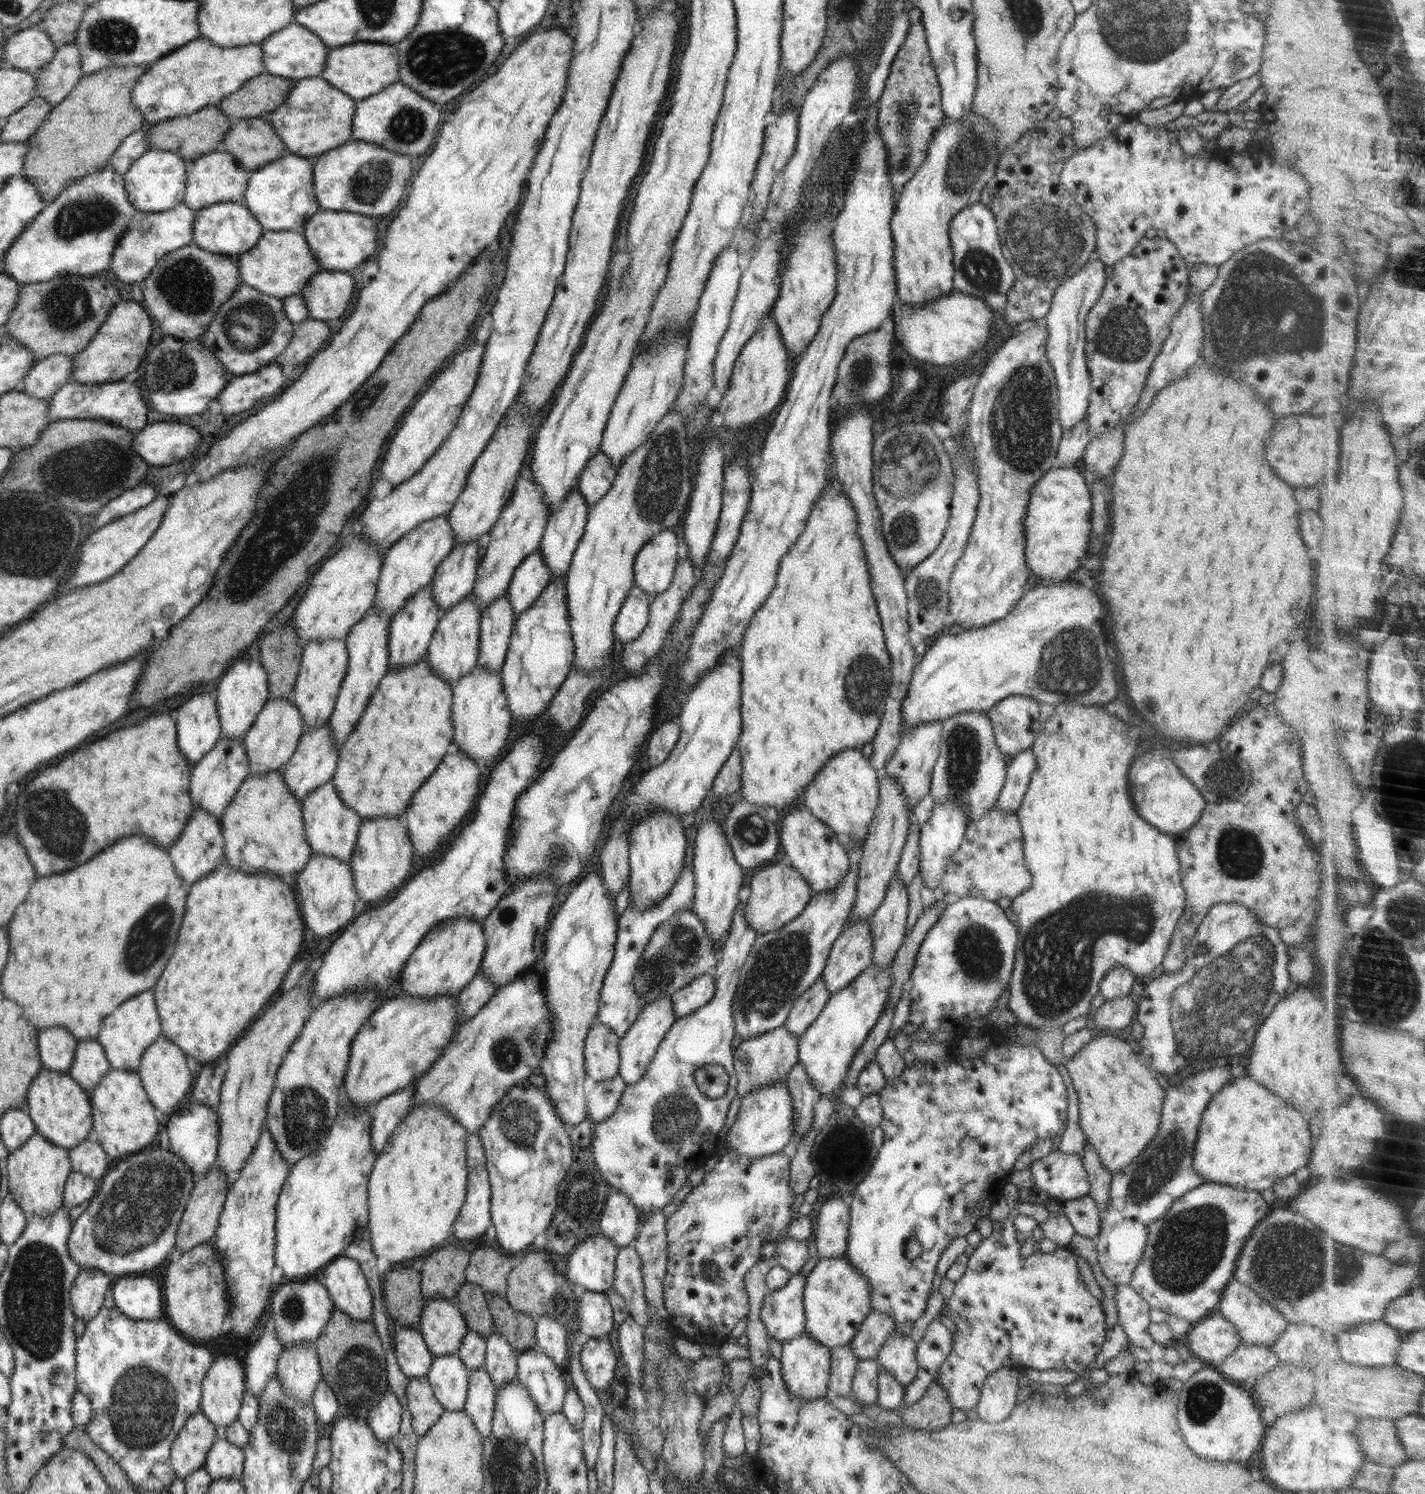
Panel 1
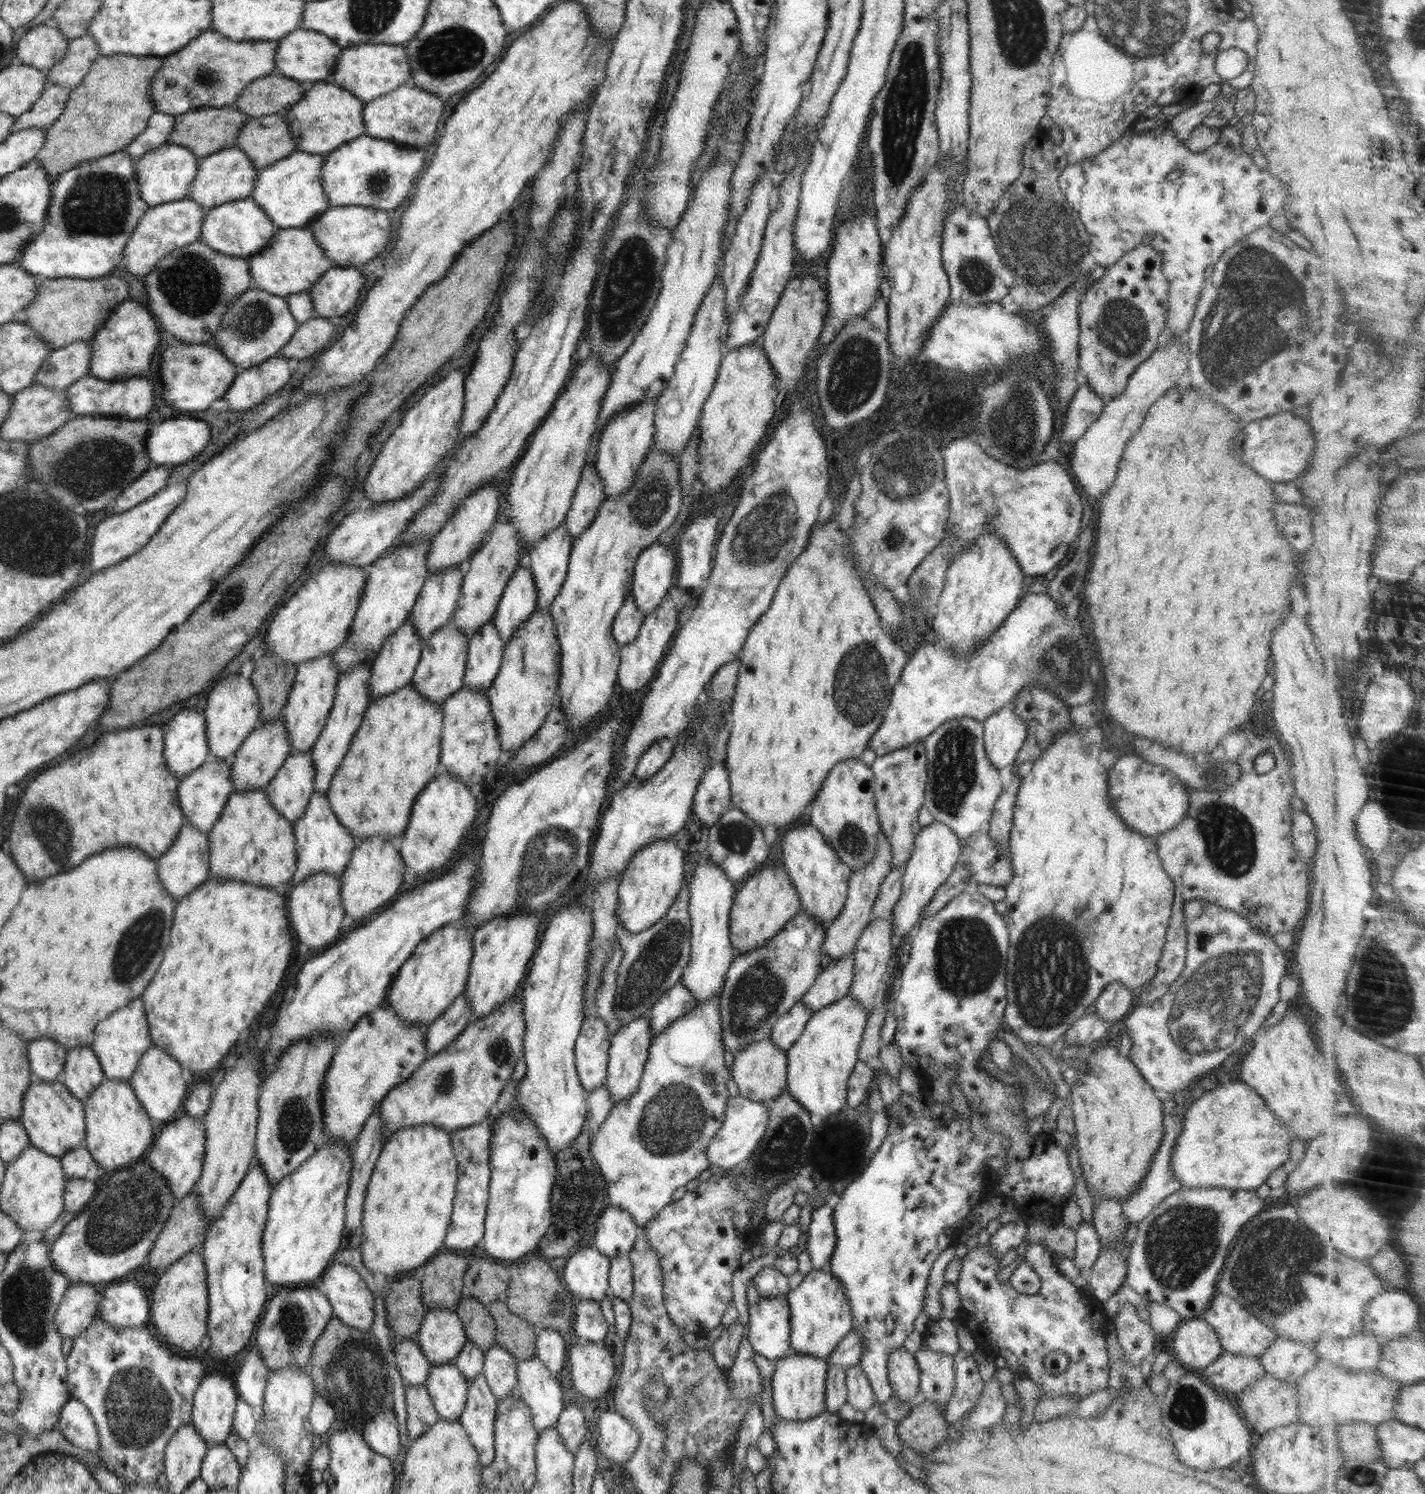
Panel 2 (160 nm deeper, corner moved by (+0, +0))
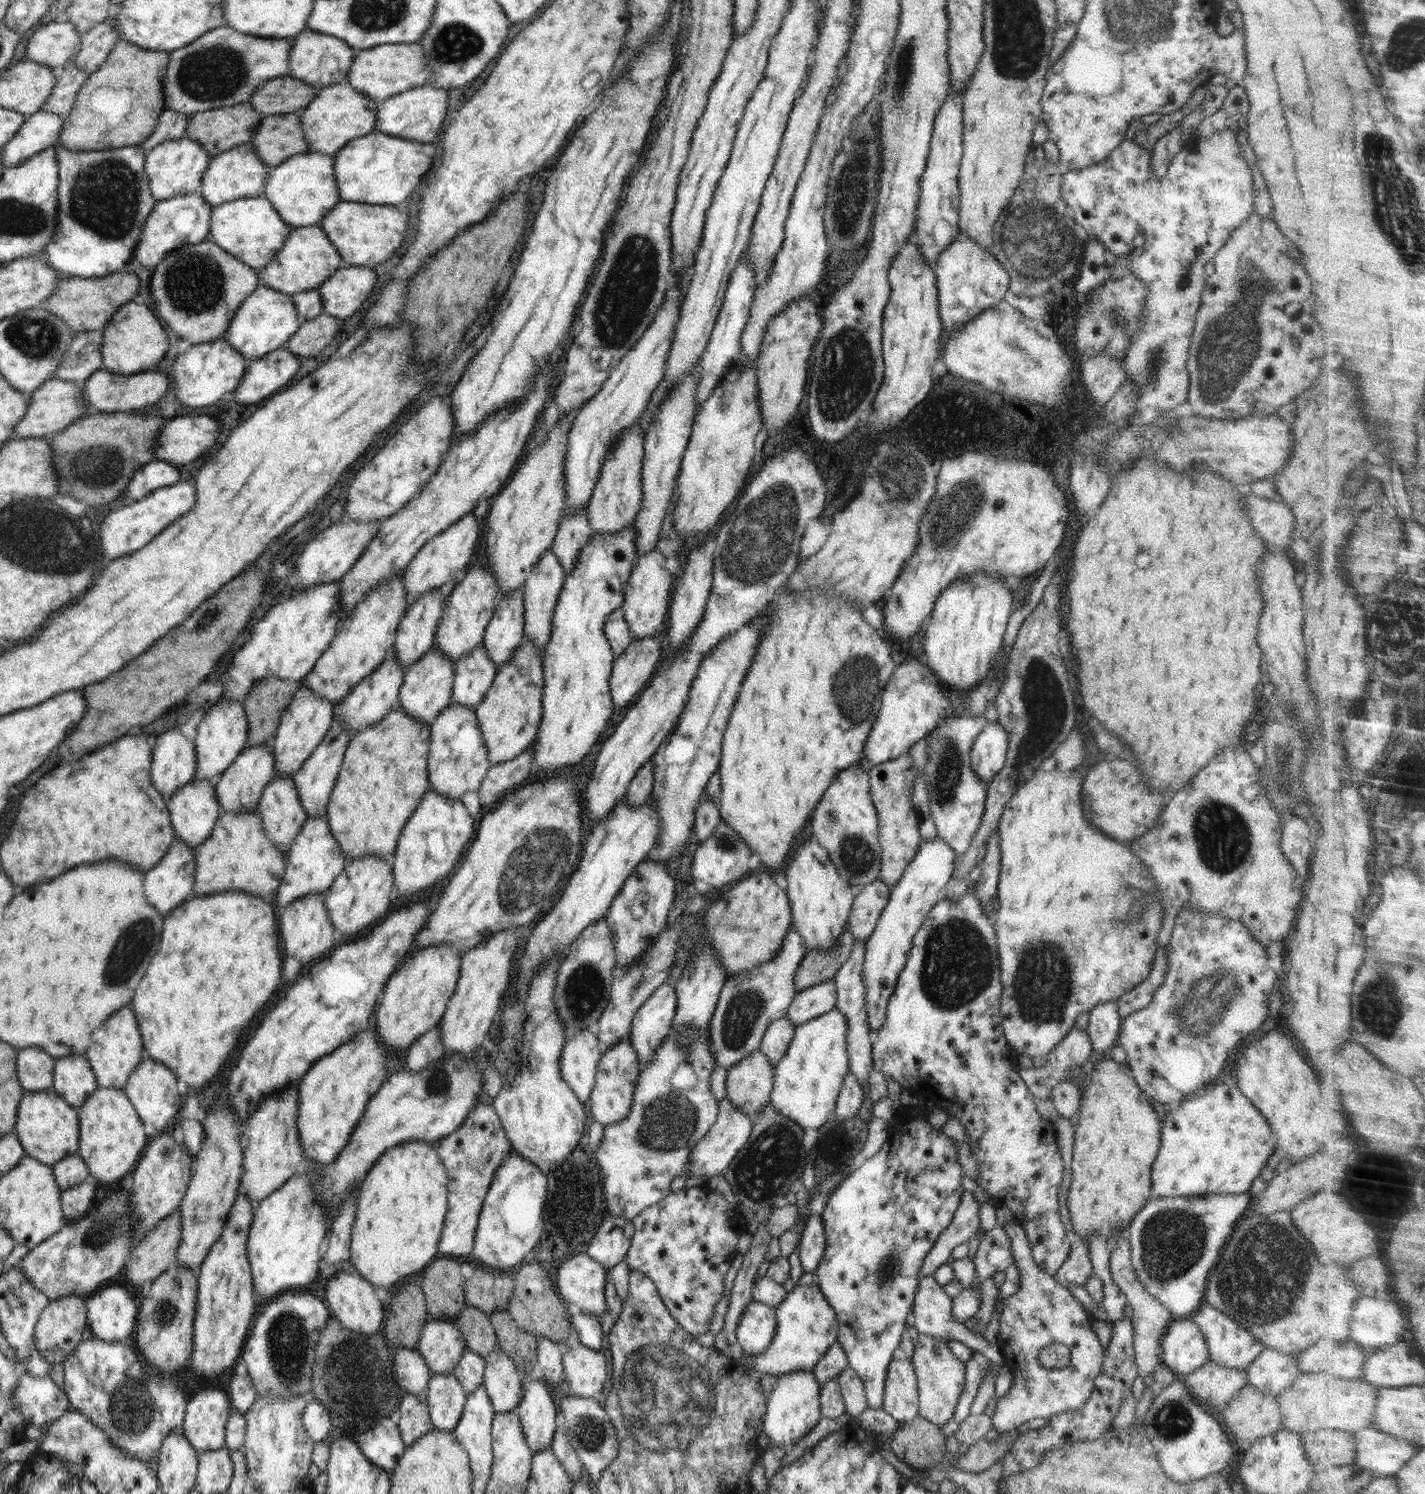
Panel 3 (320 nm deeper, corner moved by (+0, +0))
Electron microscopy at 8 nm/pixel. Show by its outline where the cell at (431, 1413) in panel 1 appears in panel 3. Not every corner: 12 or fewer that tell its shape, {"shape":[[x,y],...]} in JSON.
{"shape":[[426,1392],[406,1393],[395,1418],[407,1447],[435,1428]]}

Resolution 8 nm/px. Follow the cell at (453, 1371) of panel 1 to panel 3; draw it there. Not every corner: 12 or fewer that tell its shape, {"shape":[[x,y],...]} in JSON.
{"shape":[[452,1372],[432,1373],[428,1412],[453,1432],[467,1393]]}

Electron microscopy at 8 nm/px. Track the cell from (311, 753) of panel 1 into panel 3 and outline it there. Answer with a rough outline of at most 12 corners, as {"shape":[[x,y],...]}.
{"shape":[[274,778],[256,810],[287,856],[308,818],[294,778]]}

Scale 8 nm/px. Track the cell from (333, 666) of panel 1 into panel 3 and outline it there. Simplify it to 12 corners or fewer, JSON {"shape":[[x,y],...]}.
{"shape":[[300,679],[272,738],[277,777],[324,740],[335,704]]}

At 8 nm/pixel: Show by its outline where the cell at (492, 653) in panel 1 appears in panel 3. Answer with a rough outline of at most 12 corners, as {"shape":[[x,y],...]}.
{"shape":[[481,644],[453,669],[452,701],[475,709],[497,667]]}

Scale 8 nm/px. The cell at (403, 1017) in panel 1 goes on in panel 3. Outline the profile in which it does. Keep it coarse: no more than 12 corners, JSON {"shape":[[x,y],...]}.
{"shape":[[375,1028],[297,1084],[303,1155],[333,1165],[388,1075]]}

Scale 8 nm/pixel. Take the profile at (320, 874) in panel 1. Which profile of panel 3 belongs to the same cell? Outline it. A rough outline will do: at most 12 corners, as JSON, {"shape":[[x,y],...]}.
{"shape":[[309,894],[279,911],[284,957],[308,964],[334,948],[323,901]]}

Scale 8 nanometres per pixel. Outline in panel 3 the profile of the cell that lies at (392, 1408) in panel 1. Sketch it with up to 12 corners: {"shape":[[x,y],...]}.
{"shape":[[395,1417],[357,1435],[362,1454],[389,1476],[407,1447]]}

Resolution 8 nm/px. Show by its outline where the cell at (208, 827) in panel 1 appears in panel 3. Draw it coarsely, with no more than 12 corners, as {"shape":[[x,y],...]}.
{"shape":[[175,838],[144,872],[144,896],[160,915],[190,898],[195,848]]}

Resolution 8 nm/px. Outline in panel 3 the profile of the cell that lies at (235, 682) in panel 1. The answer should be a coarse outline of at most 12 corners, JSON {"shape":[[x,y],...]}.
{"shape":[[242,700],[208,705],[192,738],[196,774],[215,781],[246,748]]}

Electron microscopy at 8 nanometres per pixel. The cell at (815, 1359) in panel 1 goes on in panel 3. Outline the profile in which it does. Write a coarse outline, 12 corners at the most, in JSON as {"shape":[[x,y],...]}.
{"shape":[[812,1370],[774,1379],[763,1431],[797,1443],[823,1418]]}

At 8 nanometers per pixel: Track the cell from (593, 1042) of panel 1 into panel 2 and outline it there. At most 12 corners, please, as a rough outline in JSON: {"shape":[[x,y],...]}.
{"shape":[[583,1020],[574,1055],[588,1092],[605,1084],[610,1034]]}

